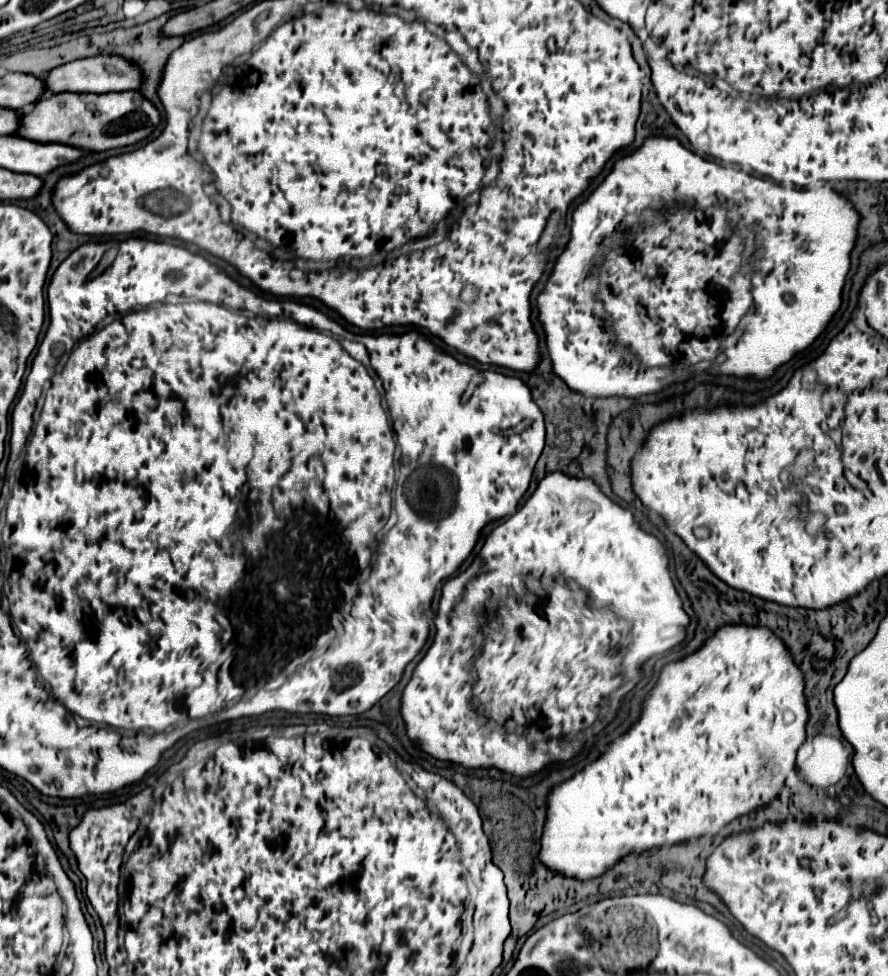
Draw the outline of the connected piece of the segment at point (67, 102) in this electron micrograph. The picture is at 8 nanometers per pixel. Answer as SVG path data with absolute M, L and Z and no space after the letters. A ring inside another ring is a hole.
M140 92L112 94L54 94L34 104L34 110L22 118L18 136L34 142L60 142L92 152L104 152L134 146L148 138L160 126L158 108ZM96 104L96 108L88 108Z

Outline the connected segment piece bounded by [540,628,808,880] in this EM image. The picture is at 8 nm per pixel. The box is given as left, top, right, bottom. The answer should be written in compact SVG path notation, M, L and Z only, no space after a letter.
M722 628L714 640L706 640L706 644L692 656L680 662L668 664L654 690L648 694L640 720L616 742L608 746L608 750L594 762L588 764L582 772L578 772L572 780L566 780L564 784L556 786L548 796L548 820L542 834L542 852L540 860L552 868L554 872L560 872L564 876L576 876L580 880L588 880L592 876L600 876L610 868L616 860L630 852L644 852L654 846L670 846L676 842L700 838L706 834L716 834L726 822L744 816L746 812L752 812L752 808L766 806L770 800L778 798L782 790L782 768L786 768L786 776L794 772L794 756L798 748L802 746L802 740L806 738L806 720L808 720L808 708L806 698L802 696L802 672L794 668L794 660L790 660L790 652L770 636L770 632L764 632L764 628Z

